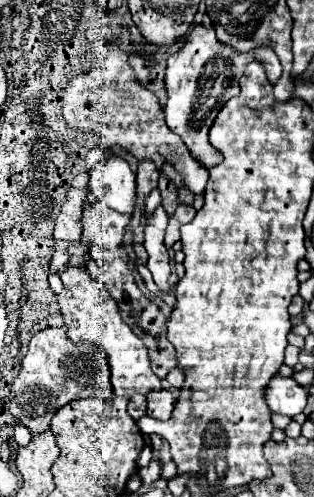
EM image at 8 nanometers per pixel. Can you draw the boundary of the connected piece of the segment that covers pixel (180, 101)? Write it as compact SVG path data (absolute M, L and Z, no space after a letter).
M194 26L192 32L186 38L184 48L168 58L166 66L166 90L168 90L168 100L164 106L166 122L174 134L182 138L182 142L188 146L190 154L202 162L210 170L210 166L216 166L222 162L222 154L208 142L208 130L222 106L240 94L240 78L244 74L244 68L252 62L258 60L266 64L266 72L270 72L270 82L276 84L280 78L280 60L270 48L256 48L250 50L248 54L238 54L230 50L230 46L224 46L216 34L214 28L206 26Z

